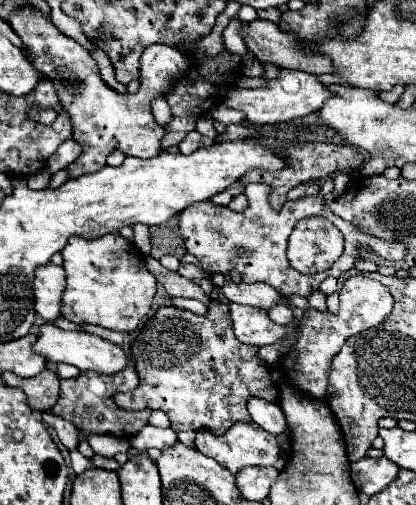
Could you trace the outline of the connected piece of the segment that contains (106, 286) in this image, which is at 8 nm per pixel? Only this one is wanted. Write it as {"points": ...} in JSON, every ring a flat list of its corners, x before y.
{"points":[[120,235,100,239,70,237,62,249,66,289,62,297,62,317,72,323,94,323,114,331,132,331,150,311,156,295,156,279,146,269,144,255]]}

